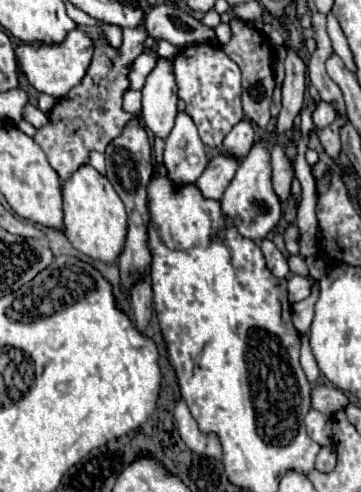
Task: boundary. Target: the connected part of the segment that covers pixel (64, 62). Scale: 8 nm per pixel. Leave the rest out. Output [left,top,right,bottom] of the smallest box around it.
[16,30,94,98]

